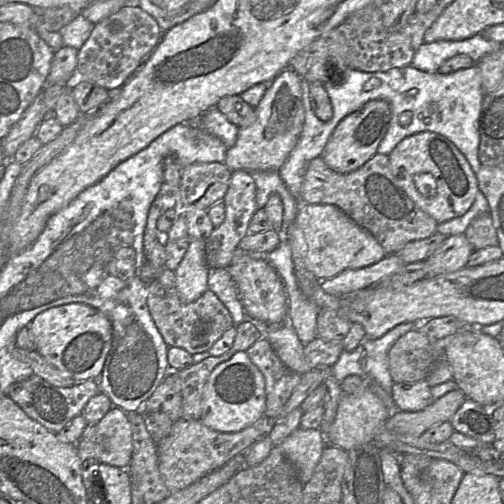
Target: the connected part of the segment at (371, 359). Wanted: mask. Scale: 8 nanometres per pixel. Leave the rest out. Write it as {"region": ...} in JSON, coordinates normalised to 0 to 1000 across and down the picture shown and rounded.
{"region":[[[810,639],[780,649],[760,667],[720,675],[724,694],[724,746],[732,758],[744,758],[776,780],[782,756],[772,740],[770,700],[782,681],[804,661],[823,655],[831,643]]]}

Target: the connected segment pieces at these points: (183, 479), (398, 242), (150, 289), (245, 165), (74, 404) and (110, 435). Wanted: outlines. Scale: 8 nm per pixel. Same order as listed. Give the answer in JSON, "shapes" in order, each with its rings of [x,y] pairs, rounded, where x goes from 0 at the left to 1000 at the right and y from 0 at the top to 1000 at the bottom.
{"shapes":[[[[522,825],[476,857],[435,857],[405,843],[397,833],[355,831],[339,857],[312,883],[315,935],[337,978],[363,972],[407,942],[438,929],[470,901],[486,899],[512,871],[532,865],[546,831]]],[[[752,304],[708,337],[687,345],[655,335],[635,310],[619,315],[603,347],[595,403],[667,409],[706,444],[728,454],[768,506],[786,504],[815,478],[849,472],[865,460],[869,446],[786,365],[770,308]]],[[[331,532],[292,563],[292,607],[327,681],[337,688],[361,690],[379,704],[417,694],[425,681],[464,647],[456,619],[417,575],[409,575],[385,599],[361,601],[351,583],[347,540]]],[[[575,135],[558,141],[532,169],[520,196],[506,212],[508,238],[490,252],[474,254],[466,286],[448,298],[444,325],[462,341],[484,337],[552,339],[587,290],[605,238],[599,202],[597,155]]],[[[65,742],[22,762],[12,786],[26,794],[56,827],[79,839],[93,853],[113,859],[147,827],[159,823],[175,796],[194,780],[198,780],[198,768],[192,752],[149,760],[139,768],[109,768]]],[[[224,808],[190,841],[187,867],[198,921],[250,931],[264,897],[262,849],[252,819]]]]}

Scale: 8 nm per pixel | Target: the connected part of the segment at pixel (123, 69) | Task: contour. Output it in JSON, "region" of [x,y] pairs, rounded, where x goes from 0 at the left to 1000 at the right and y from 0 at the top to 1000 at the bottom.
{"region":[[[250,12],[187,50],[153,111],[157,159],[181,163],[214,181],[234,181],[276,137],[315,85],[323,63],[310,40],[274,12]]]}

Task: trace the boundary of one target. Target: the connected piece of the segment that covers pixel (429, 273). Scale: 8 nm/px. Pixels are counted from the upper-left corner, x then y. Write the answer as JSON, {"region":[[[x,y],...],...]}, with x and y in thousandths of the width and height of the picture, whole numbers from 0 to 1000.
{"region":[[[923,464],[889,468],[877,486],[843,516],[843,550],[855,552],[921,532],[938,500],[940,494]]]}

